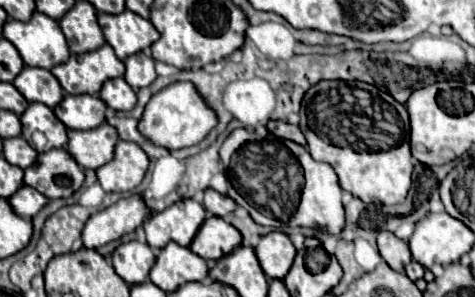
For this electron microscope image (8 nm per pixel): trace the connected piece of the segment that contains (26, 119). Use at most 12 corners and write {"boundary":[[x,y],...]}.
{"boundary":[[30,103],[20,115],[22,137],[48,137],[46,149],[66,147],[66,127],[48,105]]}

